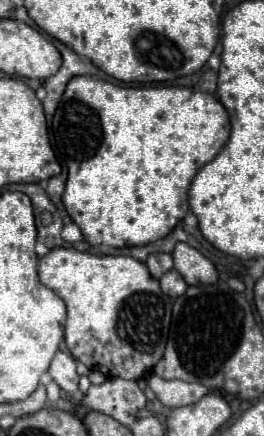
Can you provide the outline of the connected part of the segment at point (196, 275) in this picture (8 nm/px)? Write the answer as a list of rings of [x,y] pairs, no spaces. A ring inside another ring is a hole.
[[[179,242],[173,250],[173,262],[175,270],[185,278],[189,286],[197,284],[215,284],[217,282],[217,270],[211,260],[207,260],[199,250],[193,246]]]

